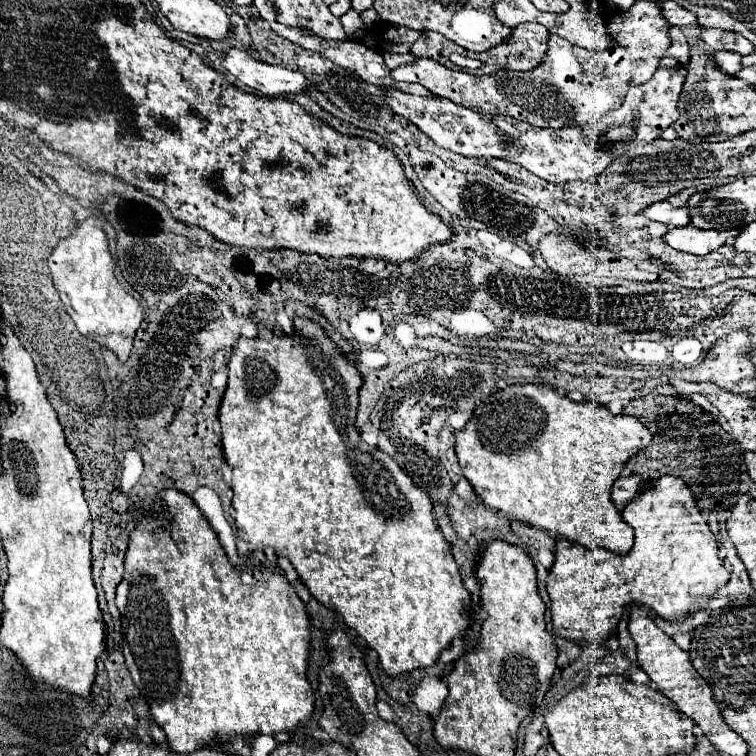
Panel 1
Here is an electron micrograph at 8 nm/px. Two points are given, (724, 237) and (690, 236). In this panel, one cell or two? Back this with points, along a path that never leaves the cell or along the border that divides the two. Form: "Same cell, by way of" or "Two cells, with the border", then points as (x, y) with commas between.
Same cell, by way of (722, 238)

